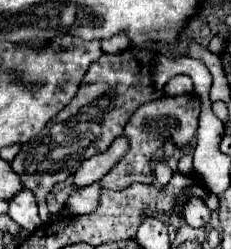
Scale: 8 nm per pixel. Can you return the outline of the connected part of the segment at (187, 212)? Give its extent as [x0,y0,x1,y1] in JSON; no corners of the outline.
[182,198,210,228]

